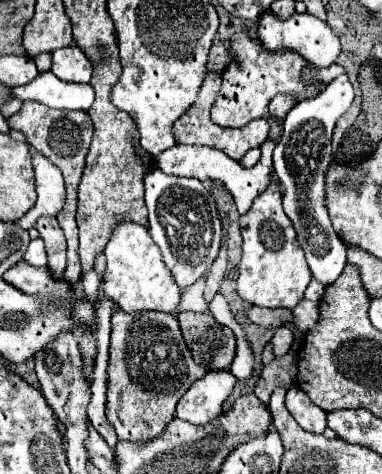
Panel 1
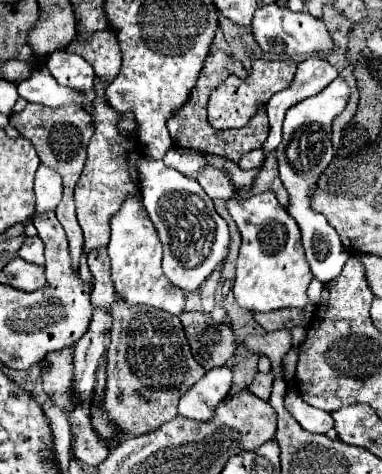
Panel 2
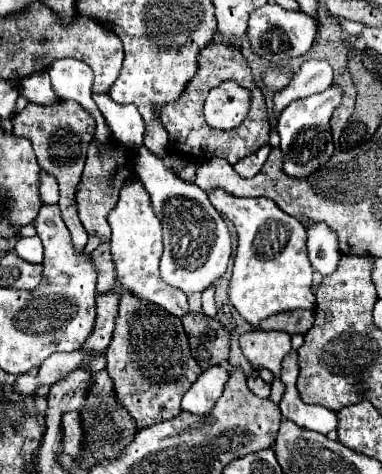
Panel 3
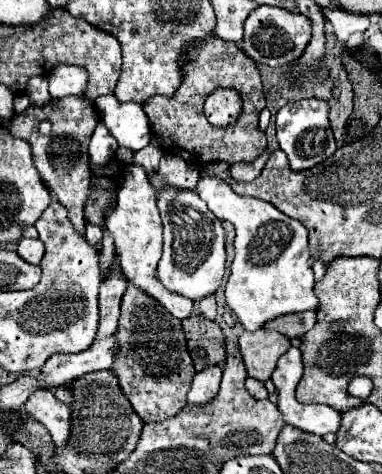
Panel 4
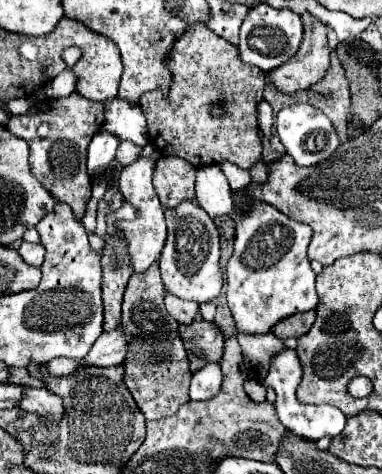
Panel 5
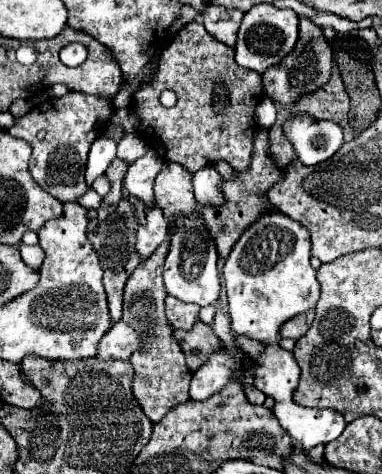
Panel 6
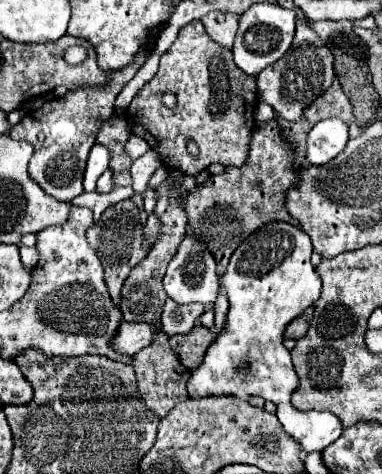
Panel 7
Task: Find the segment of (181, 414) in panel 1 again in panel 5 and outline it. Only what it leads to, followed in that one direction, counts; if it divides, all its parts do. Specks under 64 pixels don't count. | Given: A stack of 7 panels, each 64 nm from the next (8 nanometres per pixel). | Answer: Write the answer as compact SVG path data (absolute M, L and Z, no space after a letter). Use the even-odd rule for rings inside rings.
M218 362L206 364L192 376L190 384L190 398L192 400L208 400L212 398L222 384L222 370Z

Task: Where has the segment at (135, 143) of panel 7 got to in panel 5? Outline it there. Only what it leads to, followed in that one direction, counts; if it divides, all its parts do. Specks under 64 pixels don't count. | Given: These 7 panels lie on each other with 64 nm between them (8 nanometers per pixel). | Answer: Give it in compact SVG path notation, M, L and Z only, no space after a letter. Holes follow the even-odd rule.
M122 140L120 146L118 146L118 152L116 152L116 160L118 160L122 166L128 166L128 164L132 164L136 158L140 158L140 152L142 152L140 146L136 146L136 144L130 142L130 140Z

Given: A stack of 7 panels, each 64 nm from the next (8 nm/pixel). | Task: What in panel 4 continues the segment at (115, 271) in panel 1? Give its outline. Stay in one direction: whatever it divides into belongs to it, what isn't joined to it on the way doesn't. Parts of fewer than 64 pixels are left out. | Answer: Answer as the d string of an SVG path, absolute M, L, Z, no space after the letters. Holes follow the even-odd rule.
M130 164L124 170L124 176L122 176L122 182L118 188L118 206L108 216L106 226L114 236L116 256L118 256L118 264L120 264L124 276L132 284L142 288L146 294L158 302L162 302L168 312L178 312L178 320L190 318L194 312L194 302L176 292L166 290L156 276L156 266L162 256L162 220L160 220L160 212L156 206L156 190L152 188L148 174L144 172L142 166Z

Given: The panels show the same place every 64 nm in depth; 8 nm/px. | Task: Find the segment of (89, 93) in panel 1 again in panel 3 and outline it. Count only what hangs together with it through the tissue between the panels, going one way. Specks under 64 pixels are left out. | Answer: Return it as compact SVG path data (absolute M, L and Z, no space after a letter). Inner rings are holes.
M36 72L36 76L28 76L26 80L22 80L22 86L20 86L20 92L34 104L54 104L58 102L52 86L50 86L50 80L48 80L48 72ZM108 94L94 96L112 136L126 148L140 148L144 142L144 120L134 104L116 104Z

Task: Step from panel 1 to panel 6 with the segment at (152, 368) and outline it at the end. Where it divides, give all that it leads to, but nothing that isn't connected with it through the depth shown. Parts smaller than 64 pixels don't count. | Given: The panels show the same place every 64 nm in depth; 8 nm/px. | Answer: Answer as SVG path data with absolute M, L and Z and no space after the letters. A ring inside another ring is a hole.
M164 240L156 252L140 262L134 272L130 274L126 288L124 288L124 316L122 320L132 326L134 330L140 332L142 336L142 348L130 356L130 364L134 366L134 394L152 422L158 422L162 416L166 416L174 406L180 402L186 402L188 396L188 386L192 372L188 370L184 362L184 352L176 344L172 336L172 328L168 326L168 320L164 316L164 298L166 298L166 288L162 282L162 270L164 270L164 260L168 254L168 244L170 240Z

